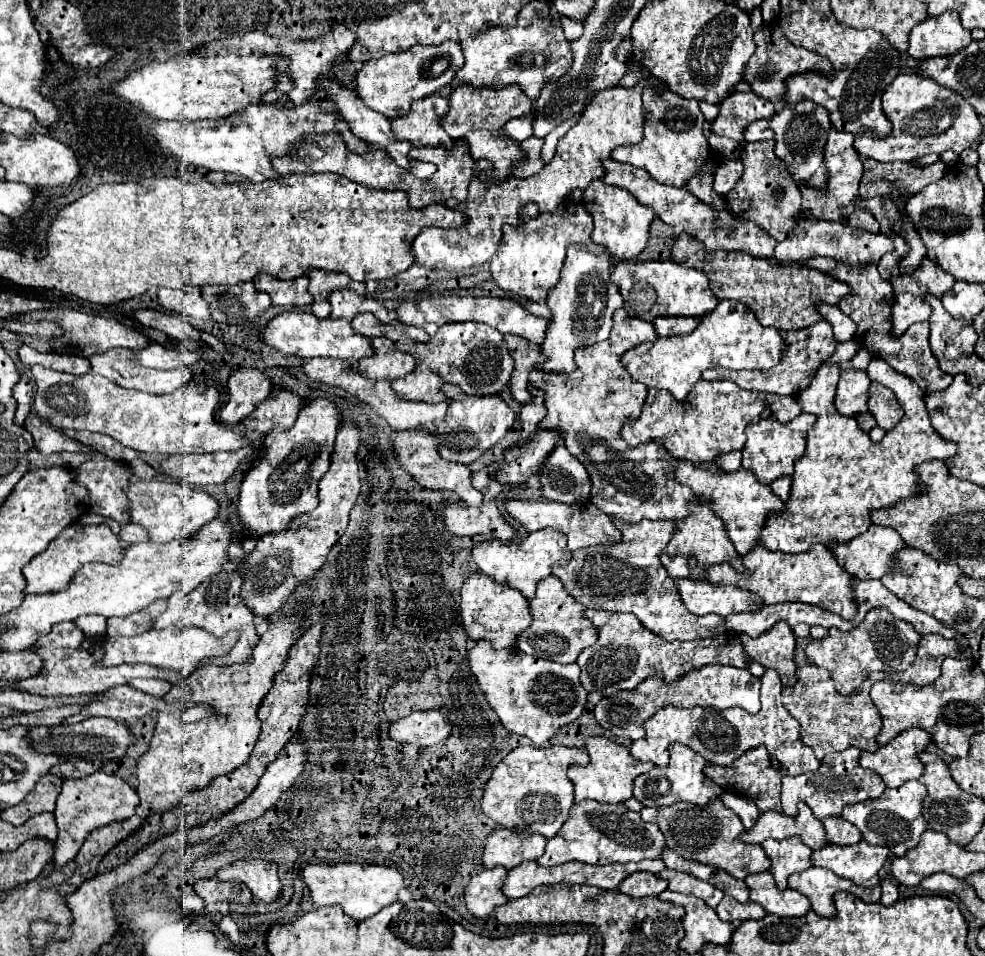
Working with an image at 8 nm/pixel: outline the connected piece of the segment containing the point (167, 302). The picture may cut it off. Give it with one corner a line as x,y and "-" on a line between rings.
162,287
158,291
158,301
166,311
188,315
194,319
210,319
208,303
200,297
198,287
182,287
182,289

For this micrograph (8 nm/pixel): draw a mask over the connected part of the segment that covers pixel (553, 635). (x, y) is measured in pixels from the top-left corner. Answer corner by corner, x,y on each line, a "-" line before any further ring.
550,575
538,583
536,595
528,599
530,605
530,615
532,623
528,631
516,637
516,647
528,655
536,655
548,661
558,661
558,663
574,663
580,651
596,641
596,629
592,623
584,617
584,607
576,603
562,587
560,579

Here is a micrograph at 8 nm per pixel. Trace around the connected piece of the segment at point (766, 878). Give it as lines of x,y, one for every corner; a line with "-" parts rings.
770,871
748,875
744,883
750,889
750,901
760,903
768,913
774,913
780,917
802,917
810,909
810,901
802,893
794,889
780,891
774,885

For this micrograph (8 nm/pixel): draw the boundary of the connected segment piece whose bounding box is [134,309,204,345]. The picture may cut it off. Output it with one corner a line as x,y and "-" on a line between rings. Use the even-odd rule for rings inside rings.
144,309
144,311
136,311
134,317
144,325
144,327
152,327
158,329
162,333
166,333
168,337
174,339
190,339
196,343
204,343
200,337
200,331
194,329
192,325
188,325
182,317
178,315
168,315
168,313
160,313
160,311
152,311
152,309

